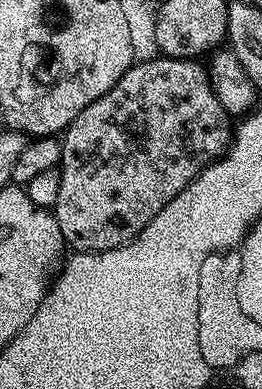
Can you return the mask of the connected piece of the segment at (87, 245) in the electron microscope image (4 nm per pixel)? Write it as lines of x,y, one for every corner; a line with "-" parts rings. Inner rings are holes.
159,57
145,63
133,62
131,69
118,81
118,85
114,85
114,89
110,89
110,93
98,97
98,101
94,101
94,105
86,105
86,109
82,109
82,113
78,113
78,117
74,117
68,130
63,132
64,152
60,158
62,172
54,214
62,229
65,244
73,252
83,253
86,251
109,251
124,243
129,243
131,239
135,239
139,235
142,229
146,229
146,225
150,225
150,221
154,221
154,217
158,217
158,213
162,213
162,209
166,209
166,205
170,205
170,201
174,201
174,197
178,197
178,193
182,193
182,189
190,186
210,164
225,154
233,142
233,120
230,118
228,110
222,105
222,101
214,93
212,80
209,79
203,62
196,59
169,59
167,57

